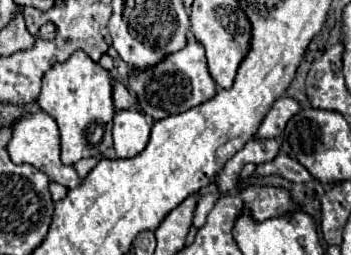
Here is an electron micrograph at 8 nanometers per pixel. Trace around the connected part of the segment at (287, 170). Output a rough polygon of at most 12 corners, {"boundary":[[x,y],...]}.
{"boundary":[[279,153],[257,167],[259,177],[279,173],[295,183],[309,183],[309,171],[297,159]]}

